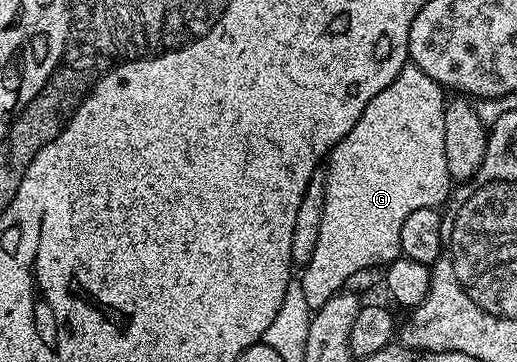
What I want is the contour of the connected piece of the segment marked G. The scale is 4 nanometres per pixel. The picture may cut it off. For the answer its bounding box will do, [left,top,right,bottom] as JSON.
[298,64,454,312]

